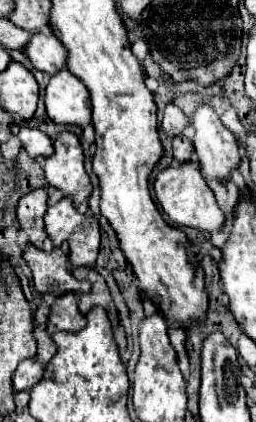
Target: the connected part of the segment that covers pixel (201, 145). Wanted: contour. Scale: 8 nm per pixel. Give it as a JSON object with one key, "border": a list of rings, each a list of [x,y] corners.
{"border":[[[209,104],[195,108],[189,126],[195,130],[191,142],[203,176],[225,180],[231,168],[235,168],[239,162],[235,136],[223,126],[217,112]]]}

